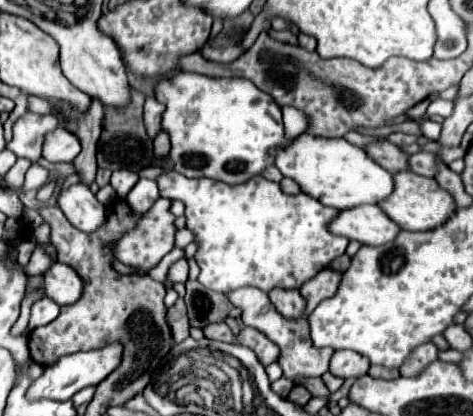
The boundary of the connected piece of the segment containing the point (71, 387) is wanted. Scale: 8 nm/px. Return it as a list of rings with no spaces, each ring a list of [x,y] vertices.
[[[113,342],[107,348],[63,356],[57,364],[45,368],[43,376],[37,378],[29,386],[29,400],[41,400],[41,398],[47,398],[47,400],[69,400],[81,388],[91,386],[91,384],[95,384],[95,386],[101,384],[121,364],[121,354],[123,354],[121,342]]]

